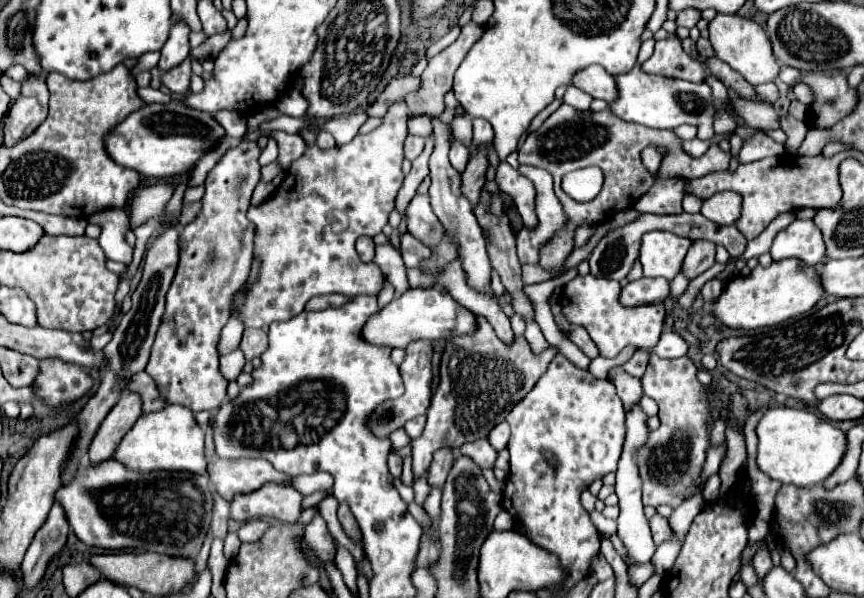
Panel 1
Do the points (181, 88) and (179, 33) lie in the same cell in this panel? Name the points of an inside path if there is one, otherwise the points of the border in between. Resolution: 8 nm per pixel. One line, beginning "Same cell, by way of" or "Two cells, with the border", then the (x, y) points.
Two cells, with the border (161, 73), (169, 72), (170, 70), (172, 70), (172, 68), (180, 66), (180, 64), (190, 56)

